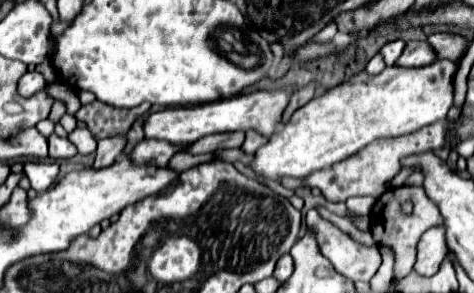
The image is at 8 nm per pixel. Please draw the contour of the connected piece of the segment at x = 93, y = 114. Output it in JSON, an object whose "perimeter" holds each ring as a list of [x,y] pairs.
{"perimeter":[[[95,100],[93,104],[81,106],[81,110],[75,114],[77,120],[83,120],[87,128],[93,132],[93,138],[113,138],[125,134],[135,118],[145,114],[151,104],[141,104],[135,108],[115,108],[105,102]]]}

